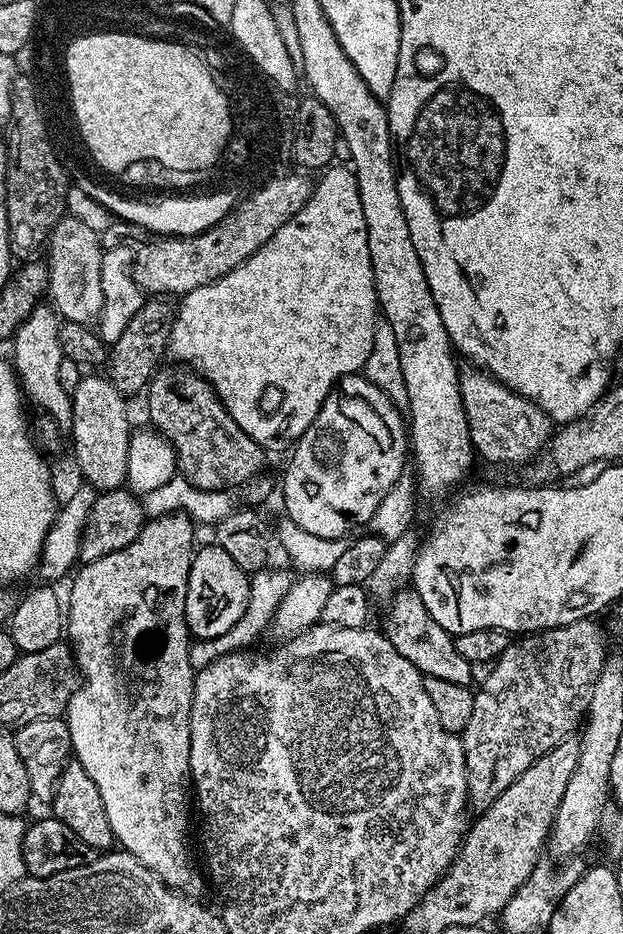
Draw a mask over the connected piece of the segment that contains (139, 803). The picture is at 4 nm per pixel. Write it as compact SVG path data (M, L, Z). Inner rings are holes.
M130 542L122 550L114 550L114 554L106 554L106 558L98 558L94 562L84 564L81 572L72 580L72 589L68 592L66 600L66 636L70 641L72 655L76 657L76 667L80 673L80 683L76 693L70 698L66 719L70 730L70 742L72 743L72 756L94 778L94 786L98 786L98 794L102 794L102 806L106 806L106 818L110 818L110 830L115 843L123 851L128 852L142 866L146 866L168 888L176 892L183 892L185 896L199 897L200 891L206 888L206 880L198 867L198 860L192 857L188 849L188 804L190 808L190 789L192 788L192 771L190 770L190 714L192 713L192 695L194 694L194 682L196 681L192 663L190 662L190 633L188 623L184 617L186 610L186 596L180 596L176 600L176 592L164 592L160 584L152 584L152 592L148 592L148 584L144 588L136 588L140 580L136 580L136 544ZM143 660L153 660L160 664L165 660L168 664L181 664L184 668L139 668Z

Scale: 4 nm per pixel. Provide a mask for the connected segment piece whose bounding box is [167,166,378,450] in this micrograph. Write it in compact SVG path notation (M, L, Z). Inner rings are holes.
M332 166L323 173L319 181L315 181L310 198L290 222L278 226L278 230L266 243L261 246L246 262L239 264L230 274L223 276L221 280L215 280L212 284L198 286L198 290L190 290L179 301L174 326L170 330L167 351L173 361L187 366L212 383L213 390L218 398L226 406L226 410L238 422L243 432L250 432L254 442L258 442L261 448L291 449L299 440L302 433L314 422L320 407L326 402L332 387L343 376L357 375L363 369L366 358L370 358L370 350L374 346L374 330L378 323L378 305L376 303L376 287L374 286L374 270L370 266L370 246L366 234L366 218L362 218L362 202L358 198L358 182L351 167L336 168Z

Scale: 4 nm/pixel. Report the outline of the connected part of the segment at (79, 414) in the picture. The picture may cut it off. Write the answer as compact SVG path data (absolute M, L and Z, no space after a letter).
M88 374L72 391L72 452L83 478L92 488L109 492L127 481L127 452L134 433L128 425L128 408L124 393L112 385L111 380L100 374Z

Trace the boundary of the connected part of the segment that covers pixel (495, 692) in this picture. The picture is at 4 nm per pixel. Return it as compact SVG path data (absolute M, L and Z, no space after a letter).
M589 618L578 622L570 622L565 628L546 628L543 632L524 634L519 638L513 639L506 651L495 660L490 678L487 678L486 682L482 682L475 689L474 714L470 714L470 722L466 722L462 733L466 774L468 775L468 802L473 809L483 810L489 808L494 802L494 798L498 798L498 794L502 794L502 790L509 788L534 761L542 758L551 748L558 746L563 740L569 739L573 735L572 731L575 730L576 732L581 727L590 706L595 683L598 682L600 671L603 669L606 659L604 636L600 633L600 628L596 623L595 619Z

